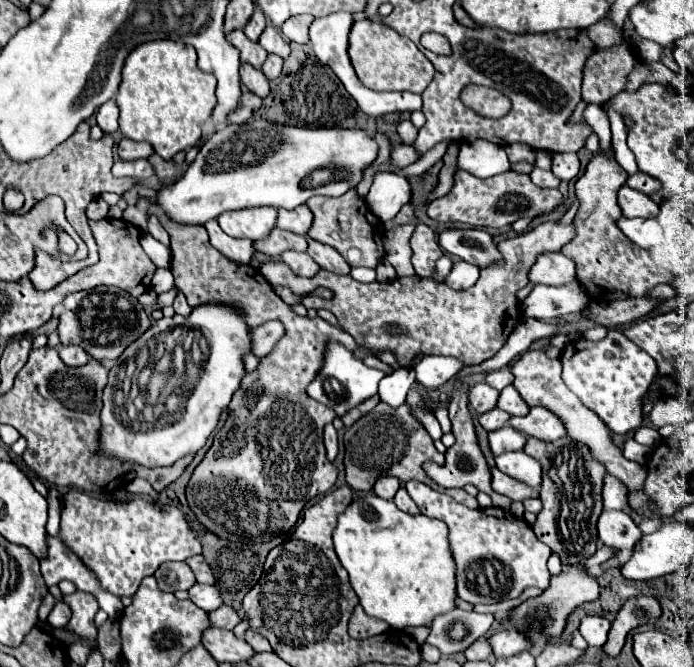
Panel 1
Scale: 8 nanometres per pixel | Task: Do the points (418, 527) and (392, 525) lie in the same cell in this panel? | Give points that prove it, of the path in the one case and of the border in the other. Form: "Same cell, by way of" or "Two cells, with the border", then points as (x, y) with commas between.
Same cell, by way of (402, 515)

